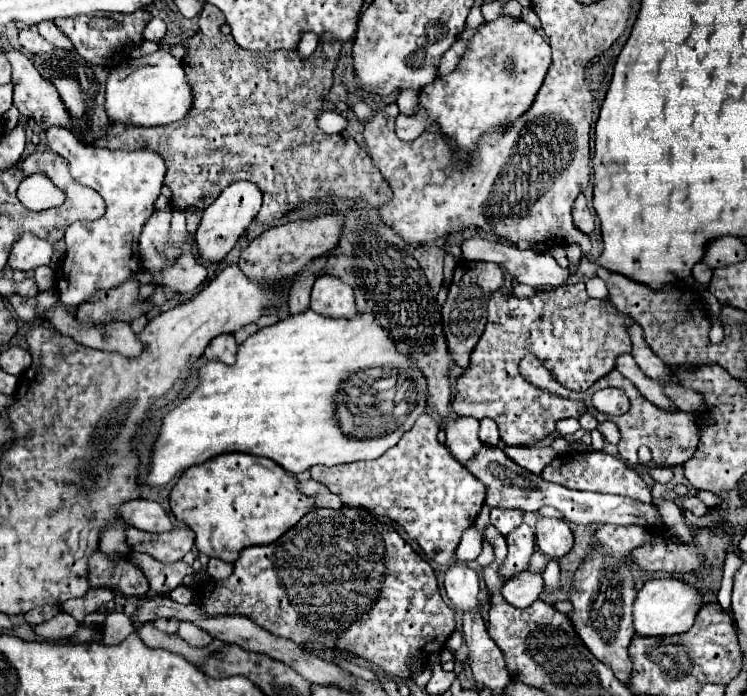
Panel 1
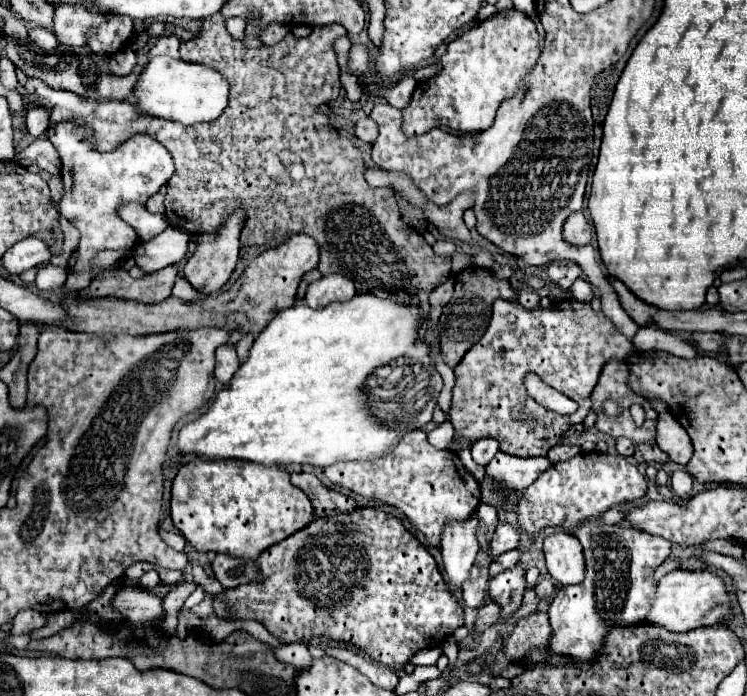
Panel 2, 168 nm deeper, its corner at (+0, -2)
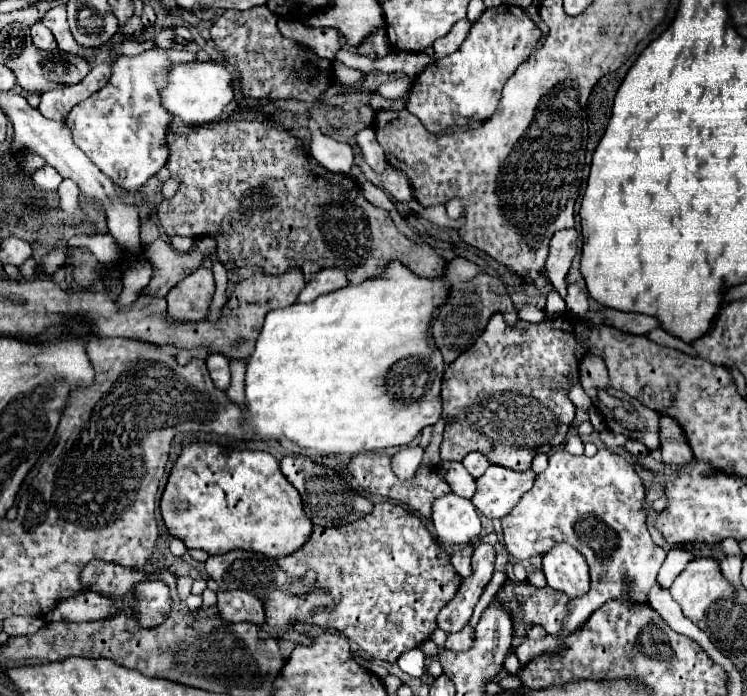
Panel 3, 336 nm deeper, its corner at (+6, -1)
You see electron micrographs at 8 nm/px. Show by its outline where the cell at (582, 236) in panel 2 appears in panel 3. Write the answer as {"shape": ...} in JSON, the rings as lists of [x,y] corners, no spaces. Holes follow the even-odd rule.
{"shape":[[[575,229],[557,231],[551,239],[549,257],[547,257],[547,263],[545,263],[545,275],[563,299],[567,295],[565,275],[571,267],[571,261],[575,257],[575,253],[577,253],[577,239],[579,237],[577,237]]]}

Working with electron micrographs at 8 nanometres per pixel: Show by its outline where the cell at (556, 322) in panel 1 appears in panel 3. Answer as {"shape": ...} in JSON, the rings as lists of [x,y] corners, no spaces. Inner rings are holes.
{"shape":[[[495,313],[475,345],[461,353],[445,371],[441,385],[445,419],[441,459],[461,461],[467,453],[479,451],[489,457],[493,465],[527,471],[535,455],[549,453],[553,447],[563,445],[567,429],[575,417],[575,405],[567,399],[569,379],[579,379],[579,359],[589,349],[585,343],[587,335],[589,325],[567,313],[563,317],[545,319],[539,325],[519,321],[515,327],[507,327],[503,317]],[[545,381],[557,381],[559,387],[549,387]]]}

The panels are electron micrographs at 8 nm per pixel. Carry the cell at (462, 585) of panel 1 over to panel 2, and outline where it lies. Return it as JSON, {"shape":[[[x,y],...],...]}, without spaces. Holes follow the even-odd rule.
{"shape":[[[473,514],[465,522],[449,522],[449,526],[445,526],[441,536],[441,554],[443,554],[445,572],[449,576],[451,588],[457,594],[463,590],[463,584],[469,580],[475,556],[479,552],[475,538],[477,524],[479,520]]]}

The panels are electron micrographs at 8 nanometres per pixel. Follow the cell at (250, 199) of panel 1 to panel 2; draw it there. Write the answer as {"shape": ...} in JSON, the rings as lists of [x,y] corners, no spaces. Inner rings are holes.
{"shape":[[[237,208],[233,210],[225,222],[213,230],[213,232],[205,232],[205,234],[199,234],[195,238],[197,242],[197,250],[193,252],[193,256],[185,262],[185,278],[191,286],[195,286],[197,290],[209,294],[209,292],[215,292],[219,290],[231,276],[235,264],[237,264],[237,258],[239,258],[239,236],[241,236],[241,230],[243,230],[243,224],[245,224],[245,208]]]}

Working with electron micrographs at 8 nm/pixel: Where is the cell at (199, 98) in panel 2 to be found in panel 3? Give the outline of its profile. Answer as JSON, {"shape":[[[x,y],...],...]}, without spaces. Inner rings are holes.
{"shape":[[[183,63],[173,67],[167,73],[167,87],[161,91],[163,93],[163,107],[175,117],[181,119],[189,125],[203,125],[217,121],[225,107],[233,101],[235,97],[235,85],[233,85],[233,75],[229,69],[221,63]]]}

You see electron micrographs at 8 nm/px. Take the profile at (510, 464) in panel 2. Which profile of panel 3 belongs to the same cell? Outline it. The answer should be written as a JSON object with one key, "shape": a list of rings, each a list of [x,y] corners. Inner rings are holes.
{"shape":[[[491,465],[477,479],[477,491],[471,501],[487,519],[501,519],[513,509],[513,505],[517,505],[519,497],[531,489],[533,481],[535,473],[531,469],[515,473],[511,469]]]}

